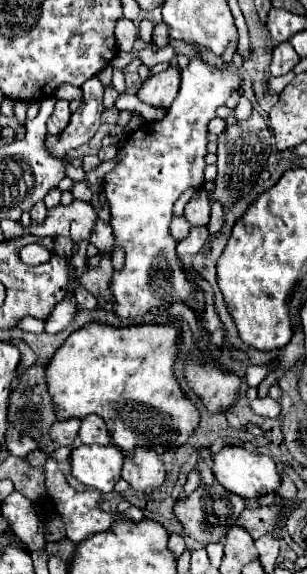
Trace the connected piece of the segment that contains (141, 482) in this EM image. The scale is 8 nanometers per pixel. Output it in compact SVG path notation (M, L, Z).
M136 447L132 455L124 455L122 479L136 491L146 491L150 487L160 487L166 479L164 461L156 451L146 447Z

